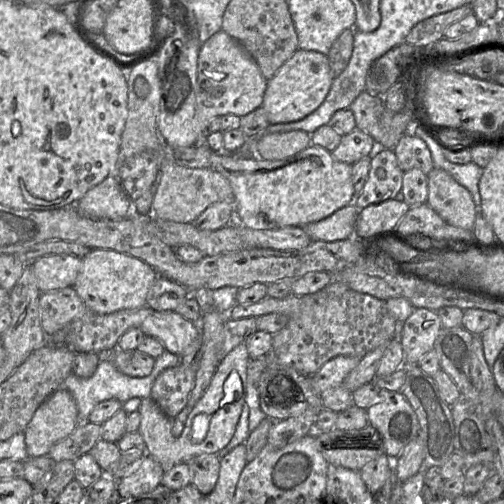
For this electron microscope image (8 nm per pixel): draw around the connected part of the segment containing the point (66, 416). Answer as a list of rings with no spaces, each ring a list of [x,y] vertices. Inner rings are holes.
[[[58,388],[36,409],[23,431],[27,456],[46,456],[54,444],[78,425],[75,399],[66,389]]]

